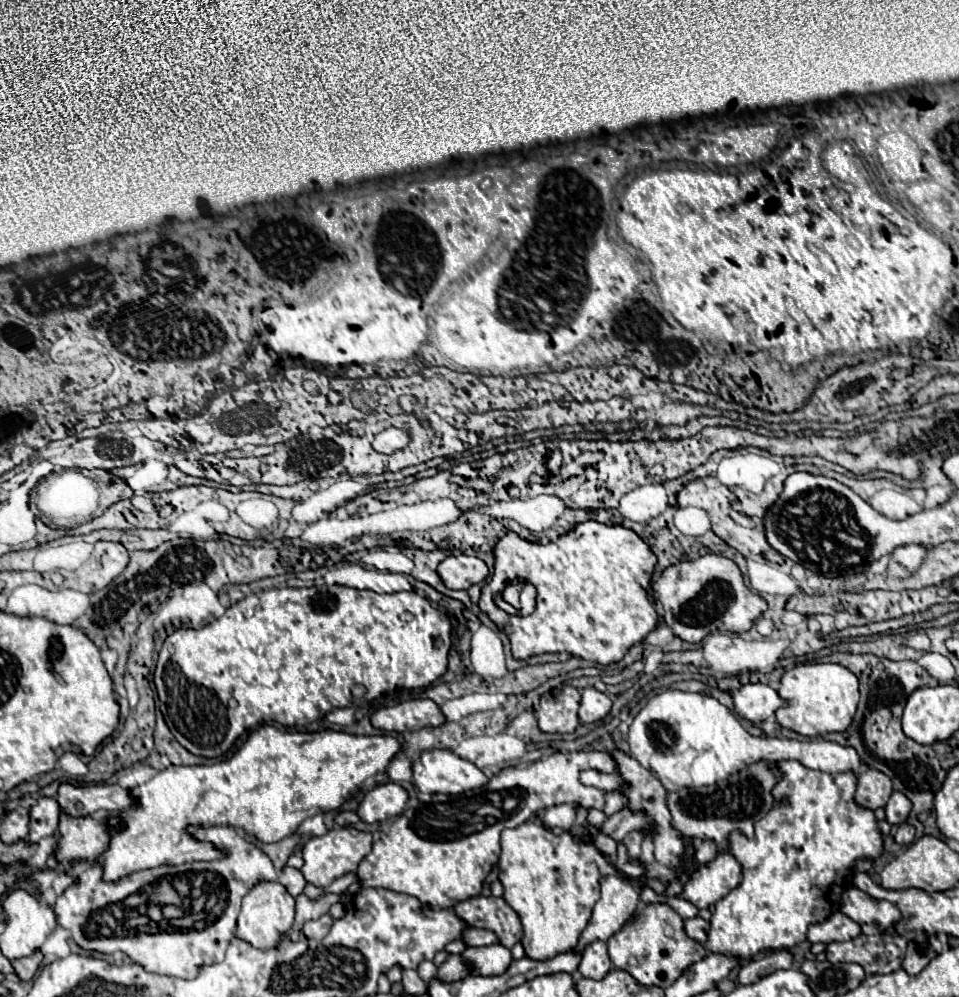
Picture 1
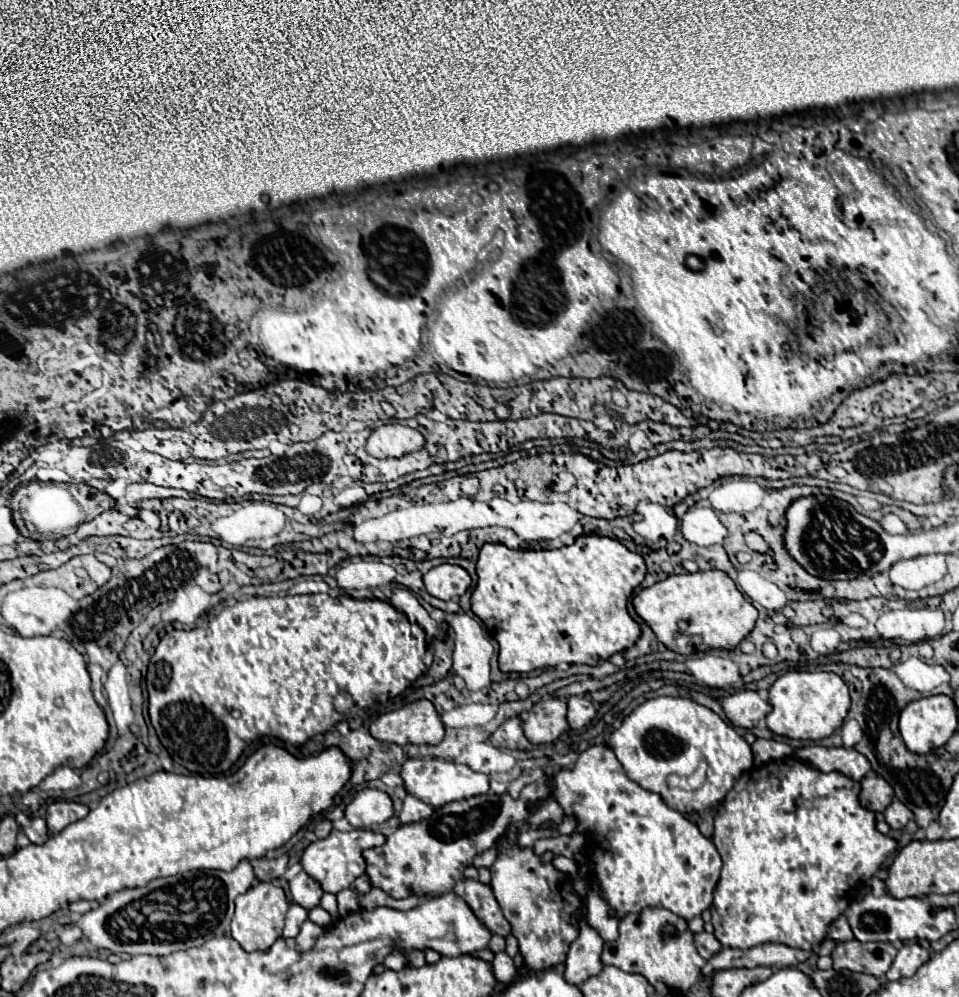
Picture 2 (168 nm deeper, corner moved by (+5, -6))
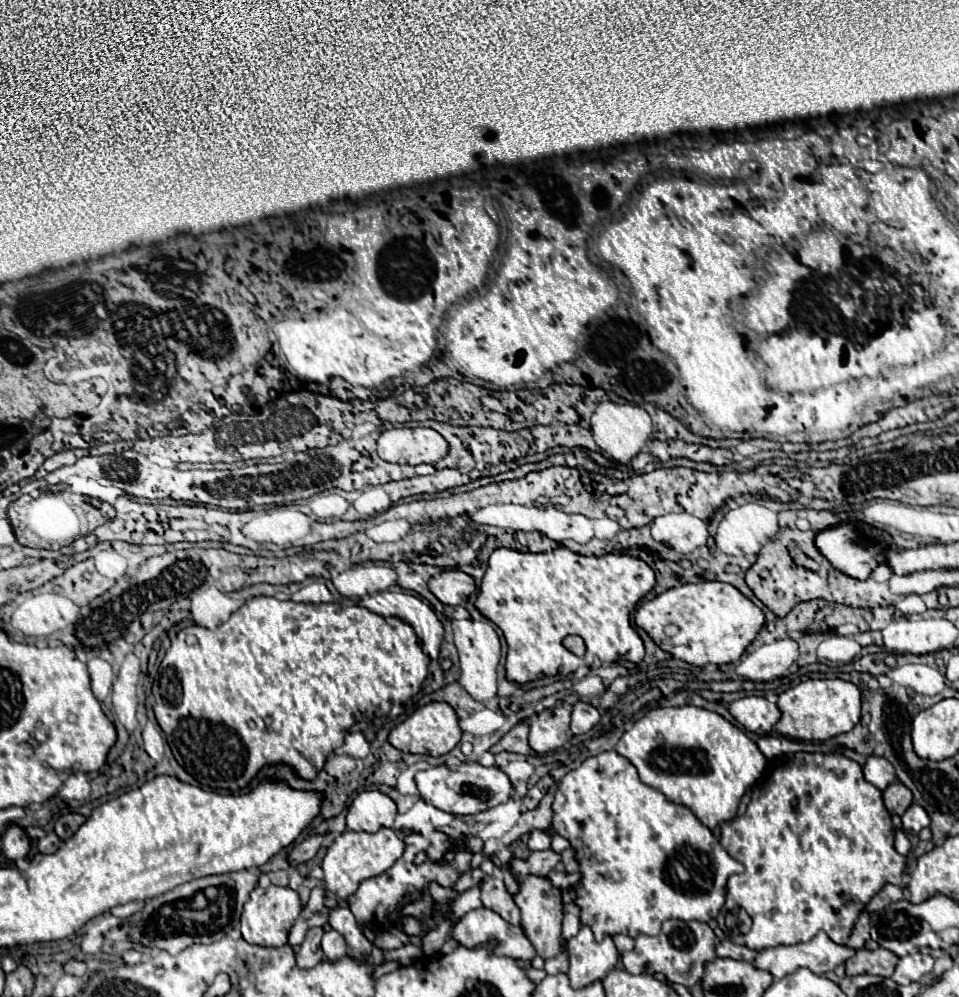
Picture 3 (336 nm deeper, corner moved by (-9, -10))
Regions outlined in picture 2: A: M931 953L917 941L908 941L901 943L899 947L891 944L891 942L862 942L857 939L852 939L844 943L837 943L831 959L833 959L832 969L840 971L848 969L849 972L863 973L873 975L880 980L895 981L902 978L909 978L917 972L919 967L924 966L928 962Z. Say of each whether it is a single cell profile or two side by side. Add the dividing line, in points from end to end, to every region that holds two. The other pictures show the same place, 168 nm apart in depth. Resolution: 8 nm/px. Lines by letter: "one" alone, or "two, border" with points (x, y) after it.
A: two, border (898, 947), (885, 973), (885, 978)

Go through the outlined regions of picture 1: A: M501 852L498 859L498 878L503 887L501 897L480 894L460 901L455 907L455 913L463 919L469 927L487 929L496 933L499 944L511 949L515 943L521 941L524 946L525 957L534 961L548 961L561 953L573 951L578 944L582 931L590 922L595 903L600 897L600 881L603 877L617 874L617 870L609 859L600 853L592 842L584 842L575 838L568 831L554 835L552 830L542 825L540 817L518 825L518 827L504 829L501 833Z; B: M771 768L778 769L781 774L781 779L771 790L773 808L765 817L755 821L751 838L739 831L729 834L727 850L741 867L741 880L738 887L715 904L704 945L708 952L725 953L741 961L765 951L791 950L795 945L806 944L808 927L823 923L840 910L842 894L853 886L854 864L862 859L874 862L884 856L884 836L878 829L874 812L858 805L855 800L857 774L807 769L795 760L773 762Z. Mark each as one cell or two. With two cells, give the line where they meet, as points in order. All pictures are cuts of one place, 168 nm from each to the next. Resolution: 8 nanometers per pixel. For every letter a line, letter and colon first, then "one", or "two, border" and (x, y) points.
A: two, border (501, 895), (520, 921), (522, 930), (521, 940)
B: one

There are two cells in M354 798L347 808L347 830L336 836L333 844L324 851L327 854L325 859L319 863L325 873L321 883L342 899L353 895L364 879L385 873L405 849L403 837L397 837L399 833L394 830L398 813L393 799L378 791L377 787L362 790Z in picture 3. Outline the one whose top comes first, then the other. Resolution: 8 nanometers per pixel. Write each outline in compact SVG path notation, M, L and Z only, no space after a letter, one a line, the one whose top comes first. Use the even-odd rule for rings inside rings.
M377 787L362 790L347 808L347 830L377 833L382 828L394 828L397 813L395 802Z
M382 828L377 833L346 830L336 836L333 844L324 851L324 854L327 854L325 859L319 863L325 873L321 883L326 886L326 890L332 891L342 899L353 895L364 879L385 873L403 855L404 840L401 835L397 835L399 833L394 828Z

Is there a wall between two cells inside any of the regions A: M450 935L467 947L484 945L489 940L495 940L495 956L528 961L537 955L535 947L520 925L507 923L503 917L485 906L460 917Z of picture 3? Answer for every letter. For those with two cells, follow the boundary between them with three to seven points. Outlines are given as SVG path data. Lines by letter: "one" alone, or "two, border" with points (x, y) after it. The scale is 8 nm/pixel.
A: one

